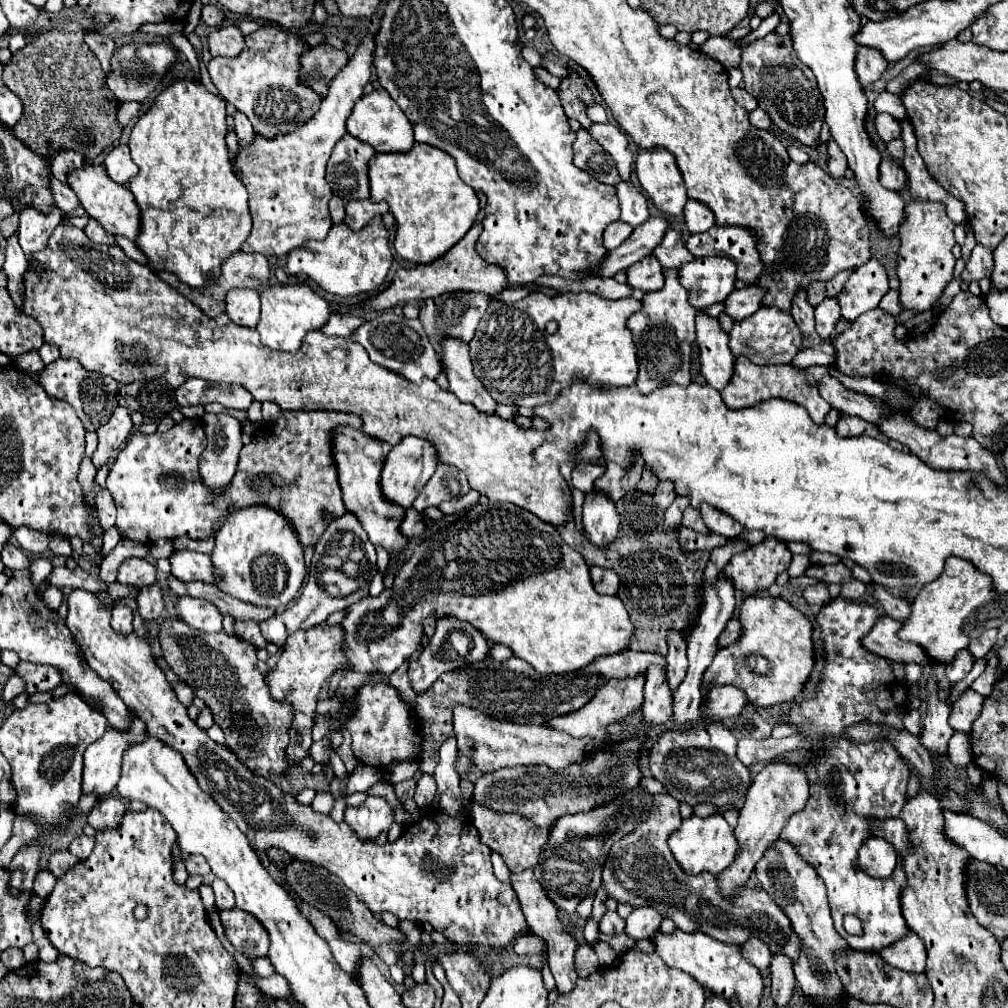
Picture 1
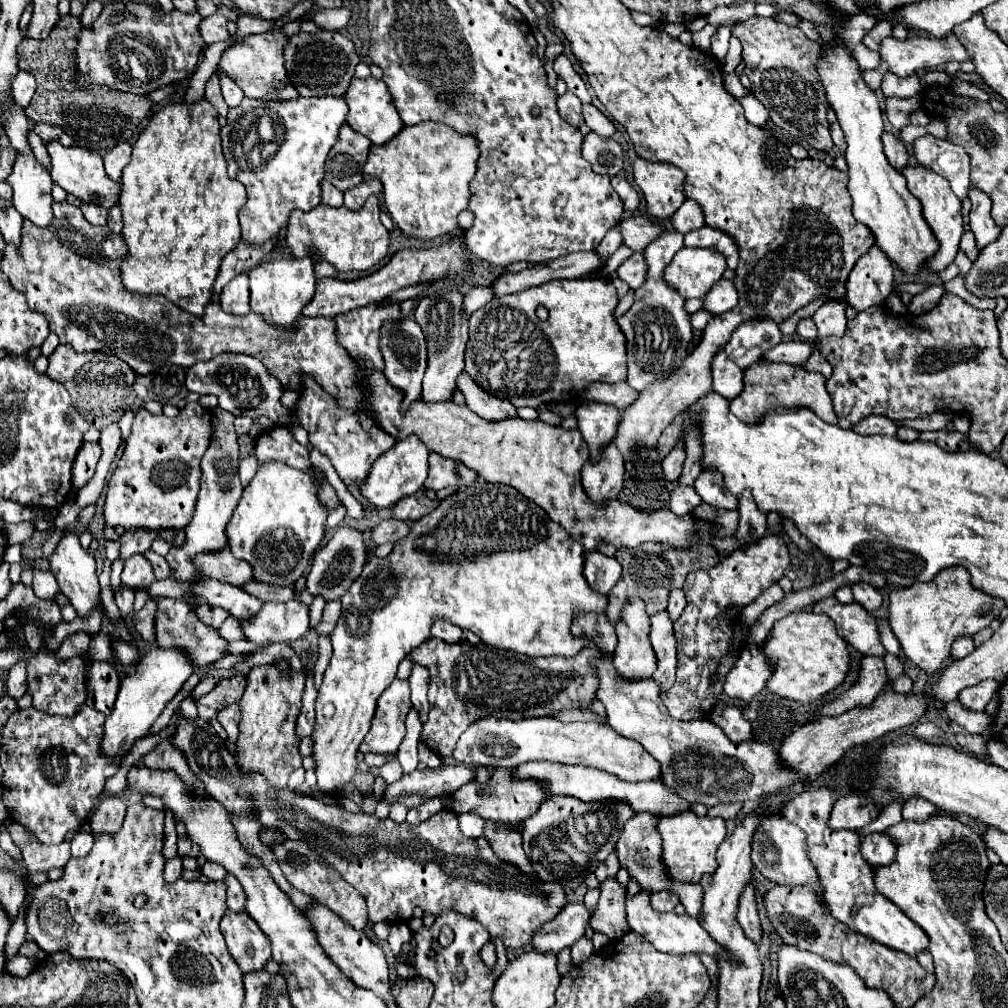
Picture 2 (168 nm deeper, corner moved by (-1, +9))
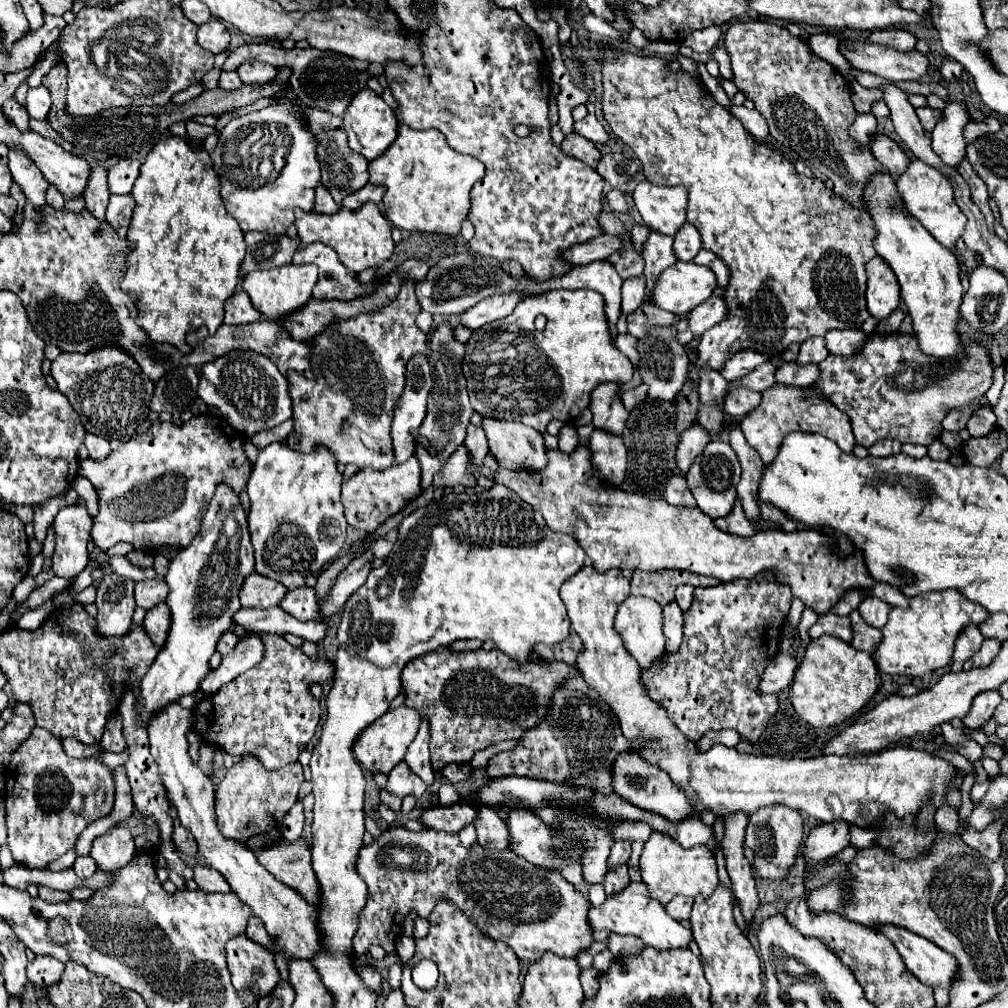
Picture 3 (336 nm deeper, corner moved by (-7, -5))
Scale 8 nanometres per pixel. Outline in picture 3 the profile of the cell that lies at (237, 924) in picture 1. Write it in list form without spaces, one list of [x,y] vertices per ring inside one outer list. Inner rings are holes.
[[[246,935],[230,939],[226,951],[232,985],[240,995],[244,1007],[250,1007],[278,985],[280,973],[274,965],[272,951],[250,941]]]

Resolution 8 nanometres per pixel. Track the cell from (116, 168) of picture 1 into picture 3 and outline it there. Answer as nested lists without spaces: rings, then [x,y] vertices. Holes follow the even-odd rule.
[[[134,159],[118,161],[108,169],[110,191],[118,195],[130,193],[134,187],[134,181],[138,179],[138,173],[140,173],[140,161],[134,161]]]

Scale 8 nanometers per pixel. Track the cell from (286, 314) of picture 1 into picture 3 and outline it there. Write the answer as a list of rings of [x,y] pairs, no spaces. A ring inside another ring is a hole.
[[[284,265],[284,267],[274,267],[274,269],[264,269],[264,271],[252,271],[244,275],[242,279],[242,289],[250,295],[252,305],[268,319],[278,321],[280,317],[300,309],[310,297],[312,289],[316,285],[318,271],[316,265]]]

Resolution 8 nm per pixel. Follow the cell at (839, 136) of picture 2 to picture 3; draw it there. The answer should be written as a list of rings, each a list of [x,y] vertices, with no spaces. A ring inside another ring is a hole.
[[[862,113],[862,115],[856,115],[856,121],[850,127],[850,135],[862,145],[870,145],[870,139],[876,133],[876,129],[878,129],[876,117],[872,113]]]

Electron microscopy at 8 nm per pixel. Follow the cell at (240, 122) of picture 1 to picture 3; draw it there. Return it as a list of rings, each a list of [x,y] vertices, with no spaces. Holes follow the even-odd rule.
[[[222,71],[220,75],[220,89],[238,89],[242,83],[240,83],[240,77],[236,75],[236,71]]]

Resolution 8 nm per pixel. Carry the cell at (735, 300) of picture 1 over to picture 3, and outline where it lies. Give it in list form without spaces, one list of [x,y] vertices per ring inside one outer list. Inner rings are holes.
[[[712,295],[710,299],[706,299],[704,303],[696,305],[690,313],[688,313],[688,329],[700,337],[706,329],[714,327],[716,323],[720,323],[726,315],[726,303],[722,297]]]

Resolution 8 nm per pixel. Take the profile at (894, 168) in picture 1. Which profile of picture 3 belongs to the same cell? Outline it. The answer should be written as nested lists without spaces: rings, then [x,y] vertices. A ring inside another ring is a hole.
[[[876,135],[872,139],[872,155],[890,171],[892,177],[898,177],[906,171],[908,167],[908,157],[906,153],[900,149],[900,145],[896,141],[892,141],[886,135]]]

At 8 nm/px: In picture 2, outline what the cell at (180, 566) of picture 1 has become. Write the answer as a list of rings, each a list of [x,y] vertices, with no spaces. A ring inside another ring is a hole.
[[[226,549],[222,553],[202,553],[202,557],[194,561],[194,565],[202,569],[202,575],[236,587],[244,585],[246,581],[252,581],[252,567],[246,561],[232,557],[232,553]]]

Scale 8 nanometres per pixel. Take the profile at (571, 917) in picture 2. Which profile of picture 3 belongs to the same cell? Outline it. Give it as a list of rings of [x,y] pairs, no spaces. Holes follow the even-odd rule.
[[[630,881],[628,887],[624,887],[624,891],[618,891],[616,895],[608,895],[600,907],[590,909],[588,917],[590,917],[590,927],[594,931],[610,929],[610,931],[622,933],[622,935],[636,935],[646,945],[652,945],[658,949],[686,947],[694,939],[692,931],[688,927],[684,927],[682,923],[678,923],[670,915],[666,915],[664,907],[648,895],[644,881]]]

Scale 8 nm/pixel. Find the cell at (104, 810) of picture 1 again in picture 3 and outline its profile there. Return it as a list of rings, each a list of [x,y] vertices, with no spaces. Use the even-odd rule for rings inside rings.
[[[112,827],[98,839],[94,839],[90,857],[102,871],[118,871],[126,867],[136,853],[134,837],[126,827]]]

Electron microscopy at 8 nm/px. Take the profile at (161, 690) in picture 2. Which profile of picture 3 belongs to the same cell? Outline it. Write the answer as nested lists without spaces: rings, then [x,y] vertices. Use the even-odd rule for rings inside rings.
[[[220,485],[202,519],[198,537],[170,559],[170,569],[164,581],[170,587],[166,605],[170,609],[170,629],[164,647],[150,665],[148,673],[140,681],[142,701],[136,709],[142,721],[148,725],[152,715],[182,695],[196,693],[200,681],[210,671],[208,659],[216,651],[216,643],[224,631],[230,631],[234,613],[242,607],[238,593],[244,579],[254,571],[254,555],[250,545],[250,533],[246,513],[238,495]]]

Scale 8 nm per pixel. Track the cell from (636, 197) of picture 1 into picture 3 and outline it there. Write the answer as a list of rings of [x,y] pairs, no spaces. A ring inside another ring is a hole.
[[[610,189],[610,191],[604,195],[604,201],[606,201],[606,205],[608,205],[612,211],[616,211],[616,213],[626,213],[626,211],[628,211],[624,193],[618,191],[618,189]]]

